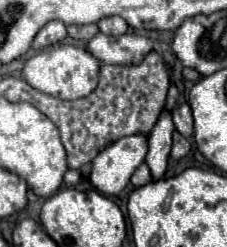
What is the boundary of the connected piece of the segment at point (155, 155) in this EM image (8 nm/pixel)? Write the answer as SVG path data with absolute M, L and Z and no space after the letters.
M164 108L160 112L156 126L152 128L150 142L148 142L148 156L146 156L146 164L150 166L154 180L162 178L166 172L166 164L168 164L168 156L172 148L172 132L174 132L172 114L170 110Z

